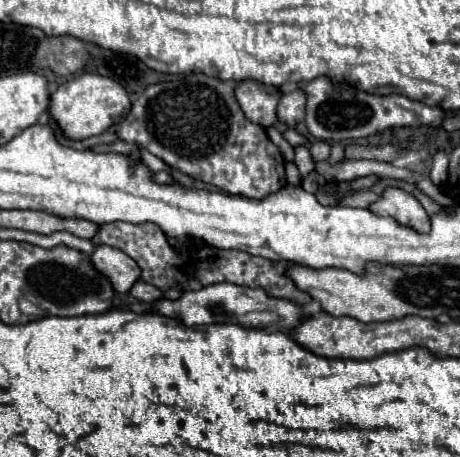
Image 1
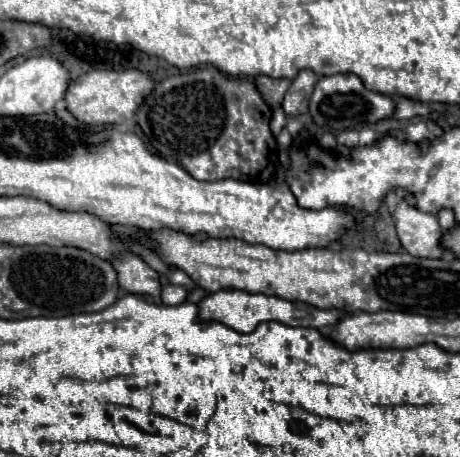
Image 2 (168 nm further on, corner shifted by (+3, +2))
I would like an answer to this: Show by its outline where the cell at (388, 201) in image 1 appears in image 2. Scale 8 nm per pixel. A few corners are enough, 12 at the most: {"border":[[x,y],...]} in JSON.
{"border":[[402,200],[394,212],[404,250],[444,258],[438,218]]}

